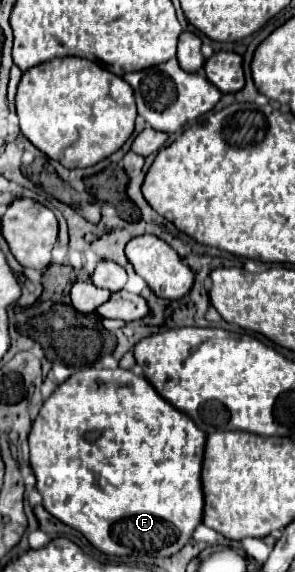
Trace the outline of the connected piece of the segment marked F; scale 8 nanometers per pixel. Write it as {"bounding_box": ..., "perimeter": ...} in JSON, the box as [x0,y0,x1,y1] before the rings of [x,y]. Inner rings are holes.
{"bounding_box":[28,368,206,556],"perimeter":[[[86,368],[86,370],[76,372],[70,380],[60,384],[52,392],[52,396],[44,402],[44,406],[40,408],[40,412],[38,412],[38,416],[32,424],[28,444],[30,444],[30,464],[32,464],[32,470],[34,470],[34,476],[36,476],[36,488],[44,498],[44,508],[52,516],[56,516],[58,520],[68,524],[70,528],[82,532],[92,546],[96,546],[100,552],[104,552],[108,556],[142,556],[142,554],[174,556],[190,542],[196,526],[202,524],[204,492],[202,492],[200,472],[202,472],[202,458],[204,458],[204,446],[206,446],[206,432],[200,430],[192,422],[192,418],[188,418],[184,412],[180,412],[172,404],[168,404],[144,376],[138,376],[132,370],[124,370],[124,368],[114,370]],[[89,431],[100,432],[100,436],[94,442],[89,442],[84,437]]]}

